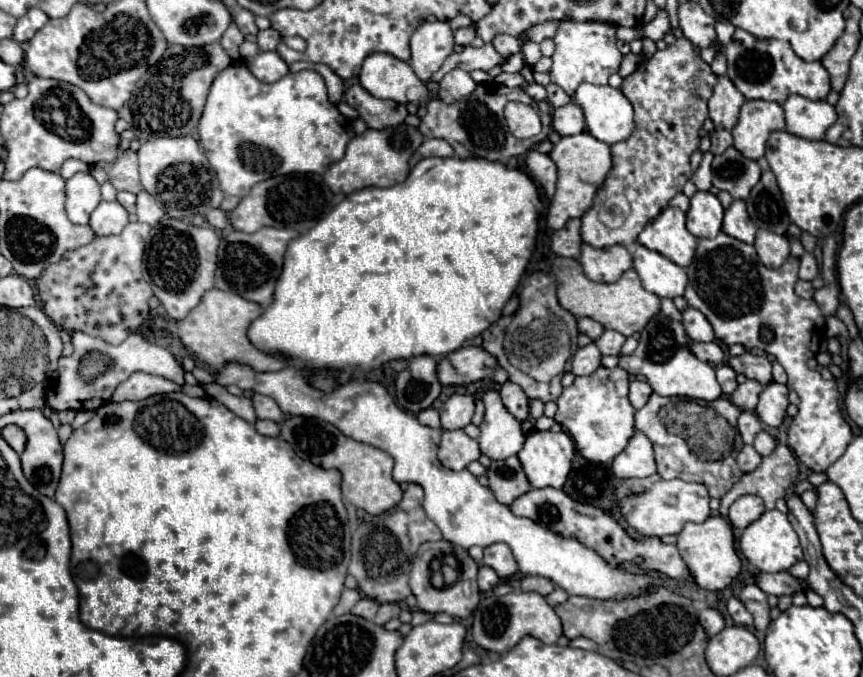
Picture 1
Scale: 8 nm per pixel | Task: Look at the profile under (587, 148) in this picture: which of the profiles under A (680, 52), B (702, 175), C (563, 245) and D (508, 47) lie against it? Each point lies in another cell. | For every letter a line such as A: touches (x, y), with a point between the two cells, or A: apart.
A: touches (603, 182)
B: apart
C: touches (565, 223)
D: apart

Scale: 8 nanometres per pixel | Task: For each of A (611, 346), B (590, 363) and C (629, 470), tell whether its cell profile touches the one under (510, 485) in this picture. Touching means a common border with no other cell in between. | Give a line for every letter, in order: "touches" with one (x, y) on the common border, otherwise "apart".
A: apart
B: apart
C: apart

